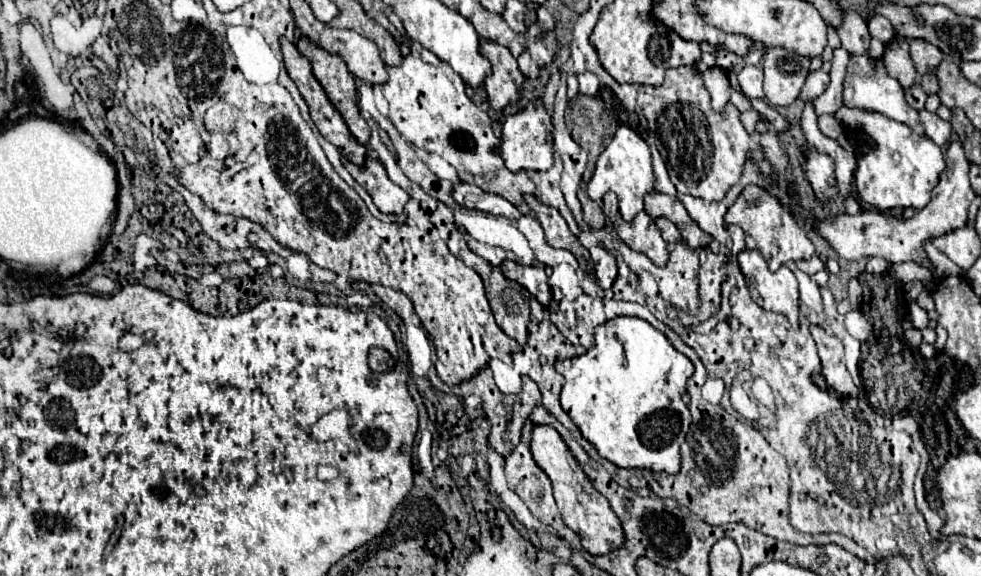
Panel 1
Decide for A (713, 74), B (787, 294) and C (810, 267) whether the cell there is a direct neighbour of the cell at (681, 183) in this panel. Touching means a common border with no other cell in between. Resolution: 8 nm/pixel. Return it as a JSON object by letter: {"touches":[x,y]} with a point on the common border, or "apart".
{"A":{"touches":[710,96]},"B":"apart","C":"apart"}

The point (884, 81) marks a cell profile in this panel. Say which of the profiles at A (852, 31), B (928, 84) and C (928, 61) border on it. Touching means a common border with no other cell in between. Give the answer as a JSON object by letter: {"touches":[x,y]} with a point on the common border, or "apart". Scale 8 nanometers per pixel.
{"A":{"touches":[860,54]},"B":"apart","C":"apart"}

